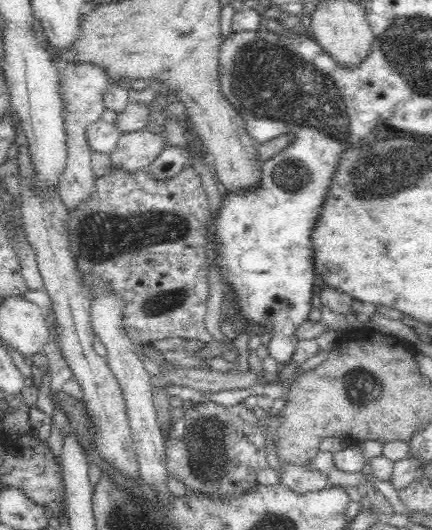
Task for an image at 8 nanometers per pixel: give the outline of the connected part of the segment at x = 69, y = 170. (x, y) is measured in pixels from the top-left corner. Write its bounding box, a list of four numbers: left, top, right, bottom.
[58,62,112,212]

